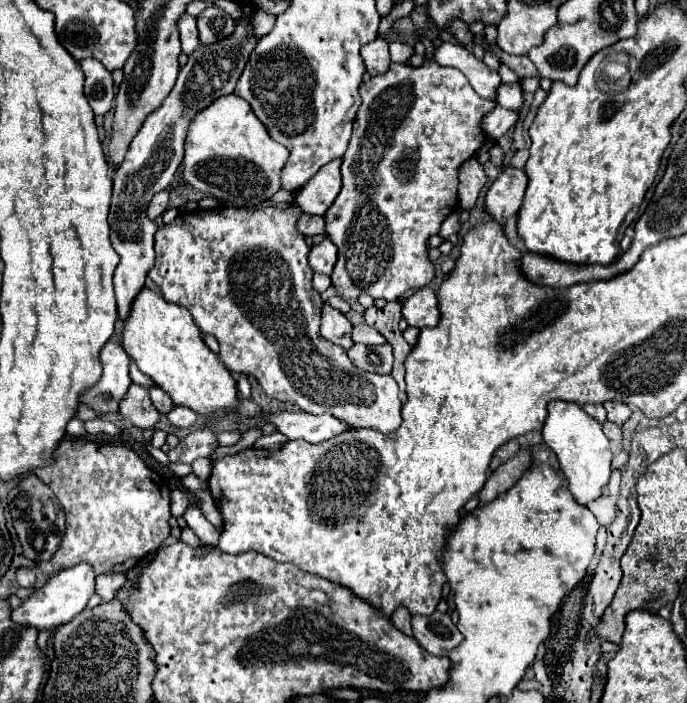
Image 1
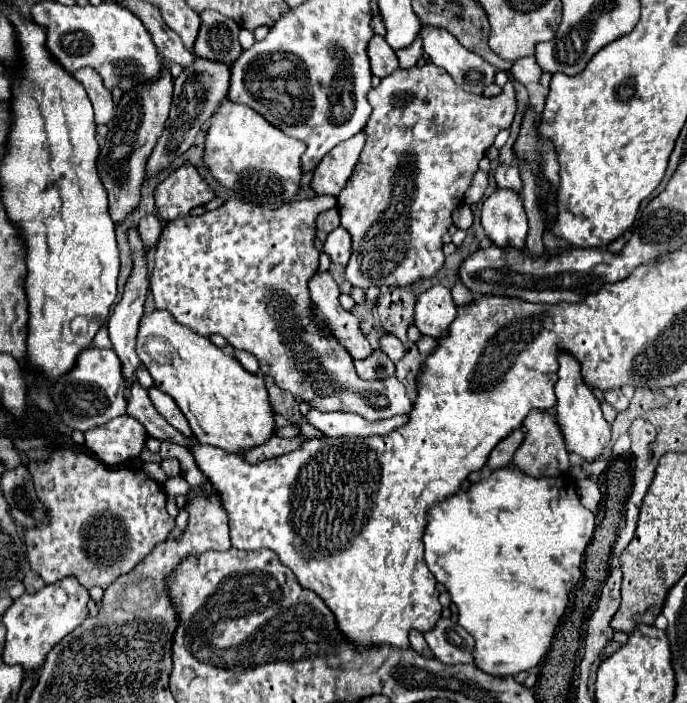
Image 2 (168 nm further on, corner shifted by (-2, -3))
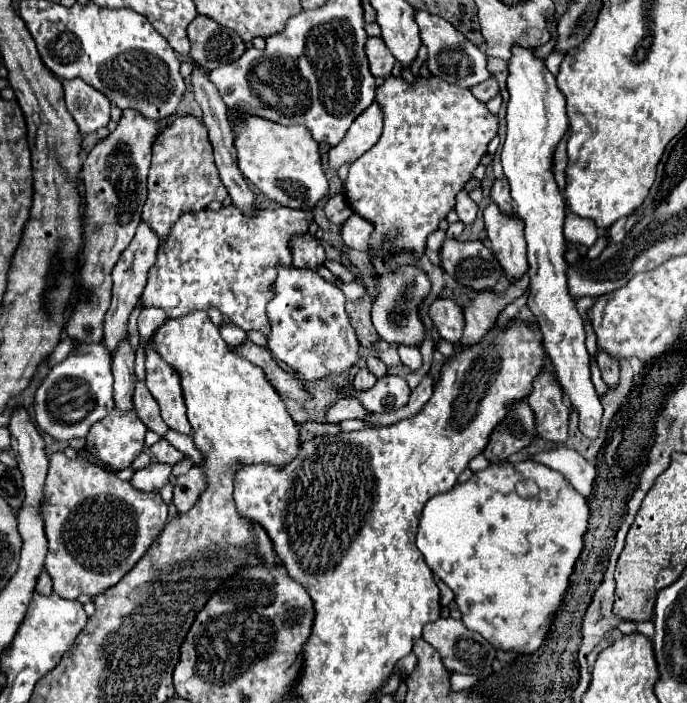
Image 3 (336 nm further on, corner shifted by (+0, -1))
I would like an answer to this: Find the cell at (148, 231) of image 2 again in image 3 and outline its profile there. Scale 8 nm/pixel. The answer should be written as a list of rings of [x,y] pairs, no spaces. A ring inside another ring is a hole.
[[[144,221],[138,225],[138,231],[134,235],[134,239],[130,241],[130,245],[124,249],[124,253],[120,255],[118,263],[112,269],[112,279],[114,279],[114,287],[112,287],[112,305],[106,313],[106,321],[104,321],[104,343],[108,345],[110,351],[114,351],[114,347],[120,343],[120,339],[126,335],[126,323],[128,323],[128,315],[132,313],[132,309],[136,307],[142,289],[146,285],[146,275],[148,269],[152,267],[152,263],[156,263],[156,251],[158,251],[160,239],[156,237],[156,233],[150,229],[150,225],[146,225]]]

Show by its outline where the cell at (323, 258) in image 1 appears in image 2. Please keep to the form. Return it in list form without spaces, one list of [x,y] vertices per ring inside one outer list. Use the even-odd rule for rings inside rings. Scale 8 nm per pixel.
[[[338,227],[334,229],[326,243],[324,243],[324,251],[330,255],[330,259],[334,263],[340,263],[340,265],[348,265],[350,261],[350,255],[352,255],[352,237],[350,233],[344,229],[344,227]]]

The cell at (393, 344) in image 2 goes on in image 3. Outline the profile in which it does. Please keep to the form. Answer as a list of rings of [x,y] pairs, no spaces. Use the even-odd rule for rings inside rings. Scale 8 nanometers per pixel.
[[[398,345],[398,351],[400,351],[400,361],[402,361],[402,365],[410,367],[412,371],[416,371],[416,369],[422,365],[422,355],[420,355],[418,347]]]

